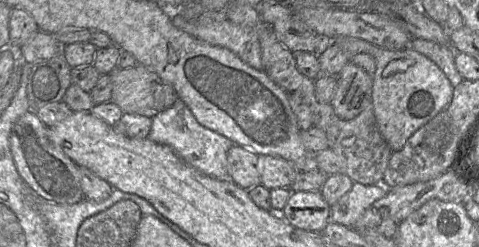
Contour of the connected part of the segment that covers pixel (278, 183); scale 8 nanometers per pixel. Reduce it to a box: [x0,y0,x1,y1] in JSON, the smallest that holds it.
[258,155,300,190]

